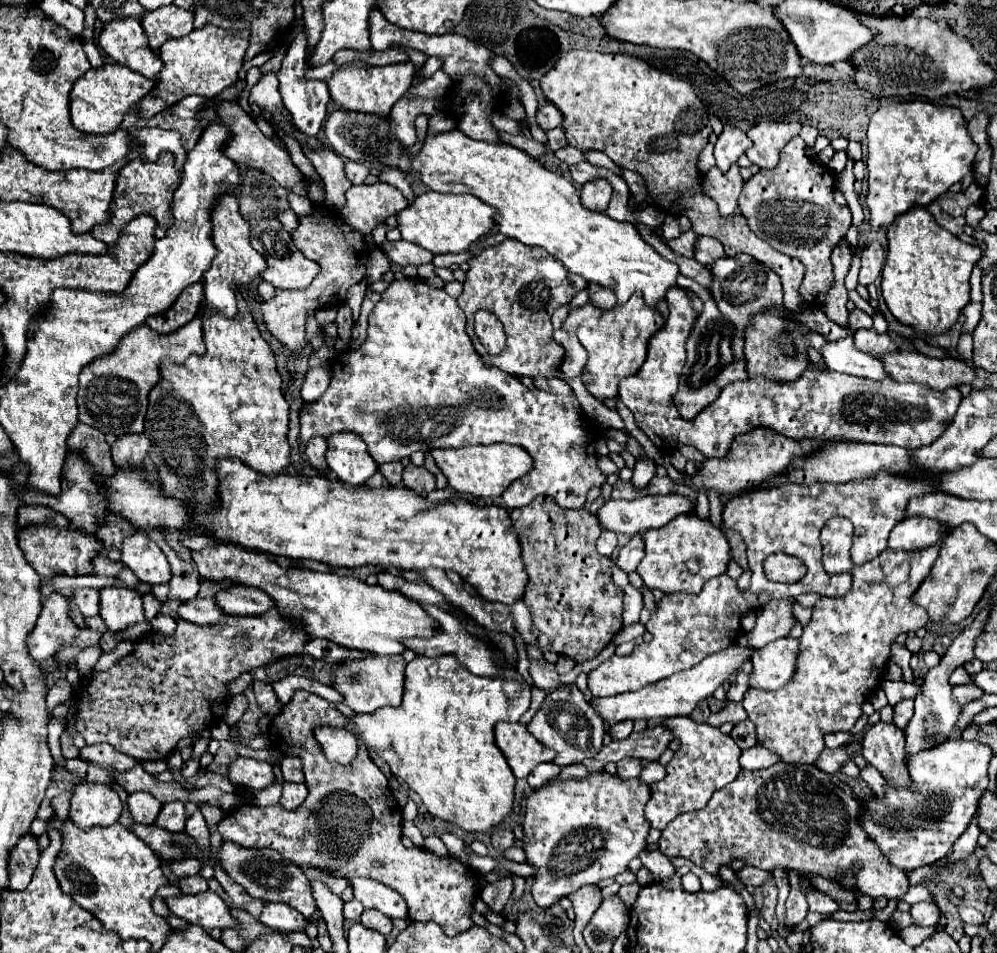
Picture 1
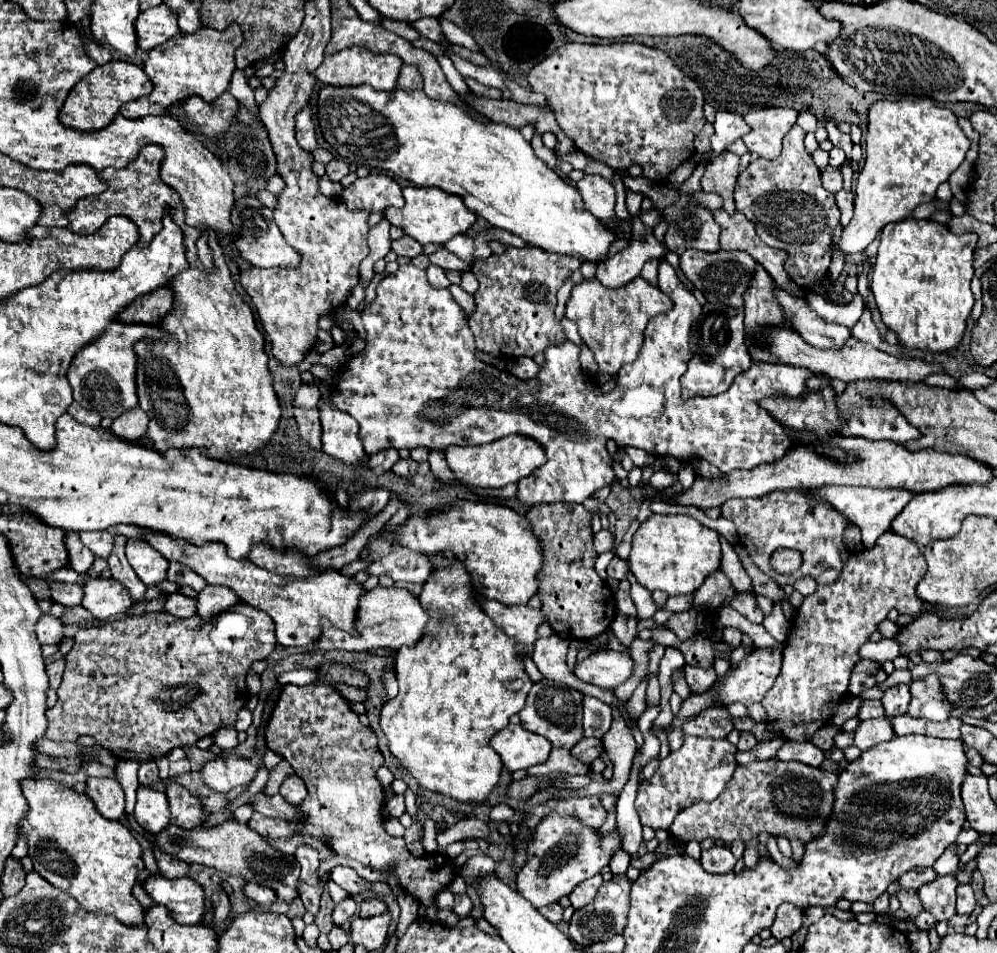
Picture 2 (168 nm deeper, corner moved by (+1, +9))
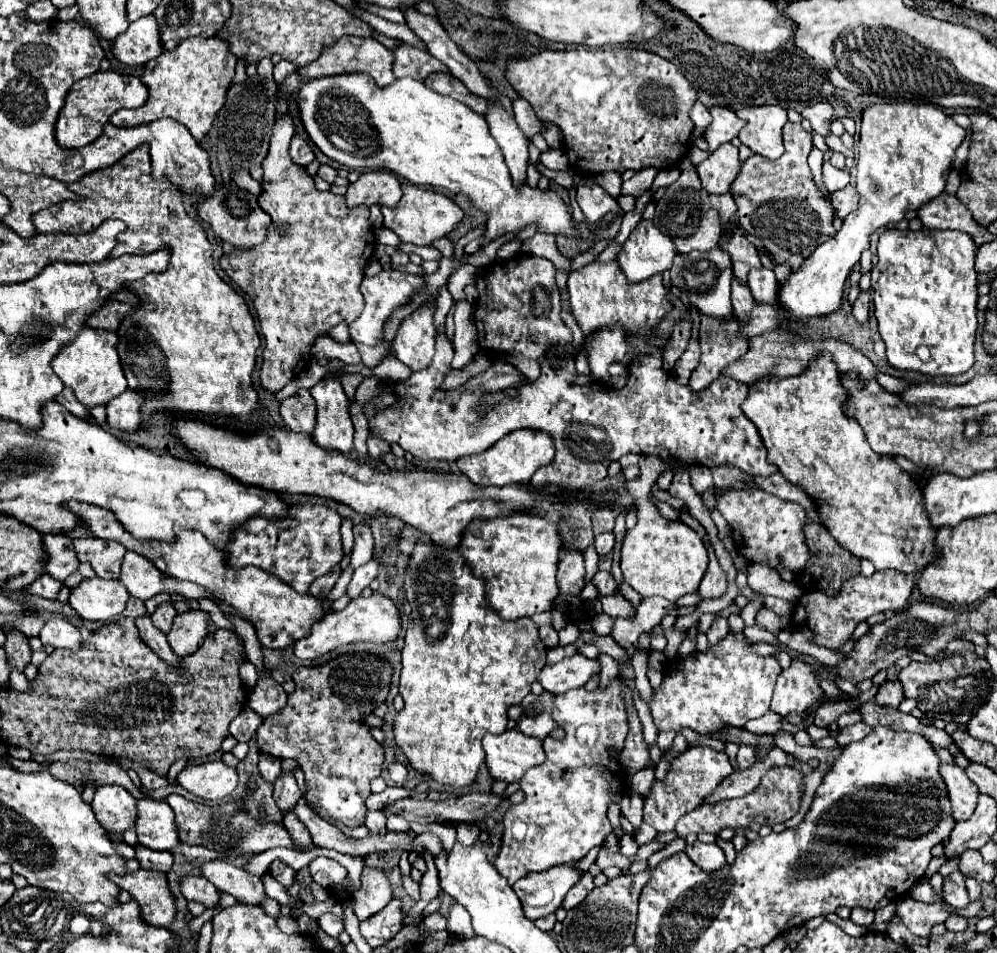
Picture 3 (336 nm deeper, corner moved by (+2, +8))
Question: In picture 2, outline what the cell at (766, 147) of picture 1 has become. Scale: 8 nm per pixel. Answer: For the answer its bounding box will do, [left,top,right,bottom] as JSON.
[743,107,797,159]

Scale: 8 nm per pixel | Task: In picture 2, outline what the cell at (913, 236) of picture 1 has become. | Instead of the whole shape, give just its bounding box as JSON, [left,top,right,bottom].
[871,219,975,353]

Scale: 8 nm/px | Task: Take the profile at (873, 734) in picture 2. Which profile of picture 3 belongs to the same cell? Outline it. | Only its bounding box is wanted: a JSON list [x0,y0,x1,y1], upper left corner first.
[836,722,874,746]

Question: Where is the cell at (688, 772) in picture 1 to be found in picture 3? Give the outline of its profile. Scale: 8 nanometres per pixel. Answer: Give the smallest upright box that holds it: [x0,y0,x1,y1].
[644,746,732,832]

